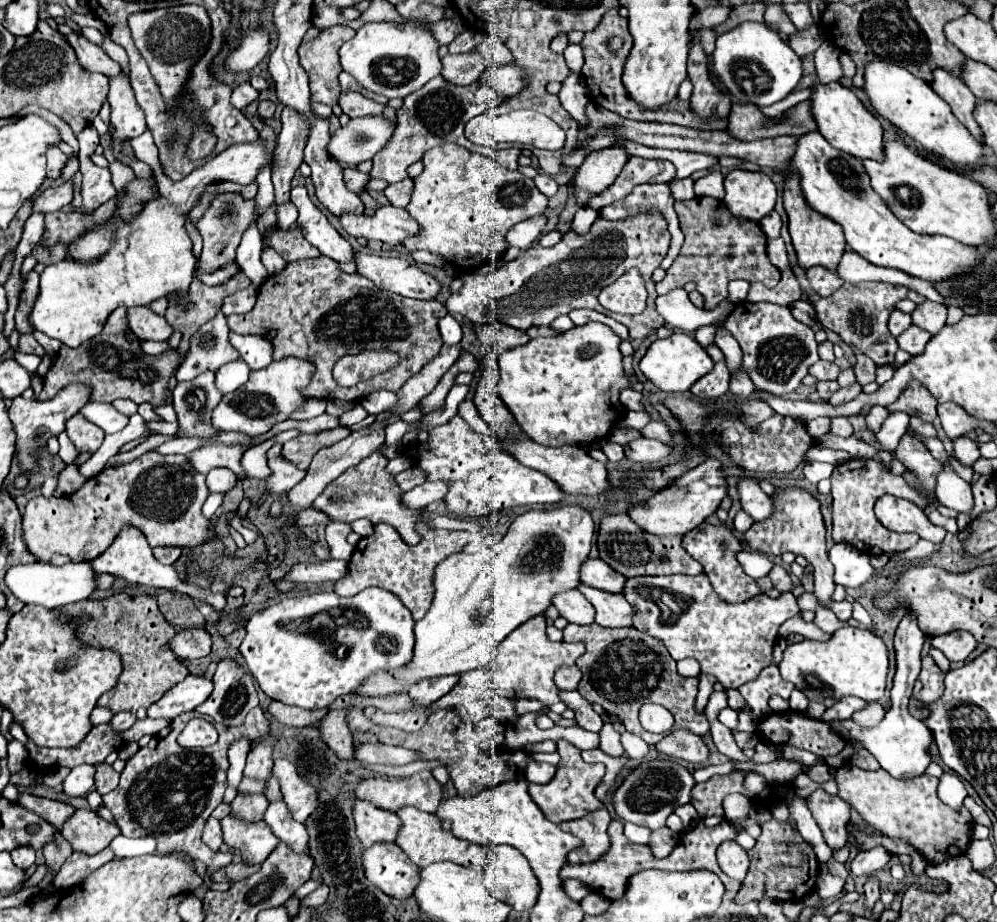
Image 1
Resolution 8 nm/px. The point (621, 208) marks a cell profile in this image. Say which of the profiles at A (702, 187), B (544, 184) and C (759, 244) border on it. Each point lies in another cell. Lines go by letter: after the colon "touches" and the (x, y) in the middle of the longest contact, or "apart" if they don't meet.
A: apart
B: apart
C: touches (682, 234)

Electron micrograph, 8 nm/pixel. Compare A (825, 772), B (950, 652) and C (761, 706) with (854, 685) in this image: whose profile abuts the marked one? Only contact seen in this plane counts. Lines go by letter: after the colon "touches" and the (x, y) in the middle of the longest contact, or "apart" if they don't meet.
A: apart
B: apart
C: touches (785, 679)

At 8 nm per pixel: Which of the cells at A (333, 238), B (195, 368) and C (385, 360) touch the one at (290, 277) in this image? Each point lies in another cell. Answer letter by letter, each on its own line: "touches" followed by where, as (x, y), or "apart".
A: touches (329, 257)
B: touches (228, 324)
C: touches (370, 377)

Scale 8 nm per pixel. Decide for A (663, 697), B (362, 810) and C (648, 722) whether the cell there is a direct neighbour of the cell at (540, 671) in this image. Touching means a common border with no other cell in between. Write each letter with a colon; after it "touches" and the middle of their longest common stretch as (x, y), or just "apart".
A: touches (576, 642)
B: apart
C: apart

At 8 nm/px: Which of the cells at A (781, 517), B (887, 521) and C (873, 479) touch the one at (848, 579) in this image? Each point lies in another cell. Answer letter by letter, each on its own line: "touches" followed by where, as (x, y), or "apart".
A: touches (833, 568)
B: apart
C: touches (854, 547)

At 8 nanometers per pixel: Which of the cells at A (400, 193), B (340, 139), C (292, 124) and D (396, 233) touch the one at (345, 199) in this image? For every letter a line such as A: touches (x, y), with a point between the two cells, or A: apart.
A: apart
B: touches (328, 154)
C: touches (307, 140)
D: touches (351, 214)

